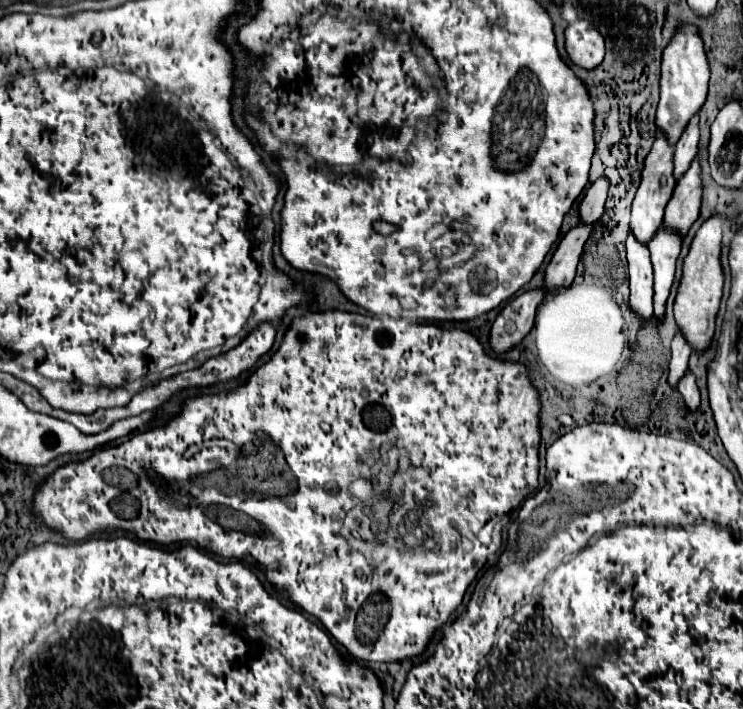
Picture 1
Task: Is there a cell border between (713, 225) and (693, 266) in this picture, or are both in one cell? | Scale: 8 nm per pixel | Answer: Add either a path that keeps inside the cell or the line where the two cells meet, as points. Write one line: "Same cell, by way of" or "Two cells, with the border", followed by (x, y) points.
Same cell, by way of (706, 248)

